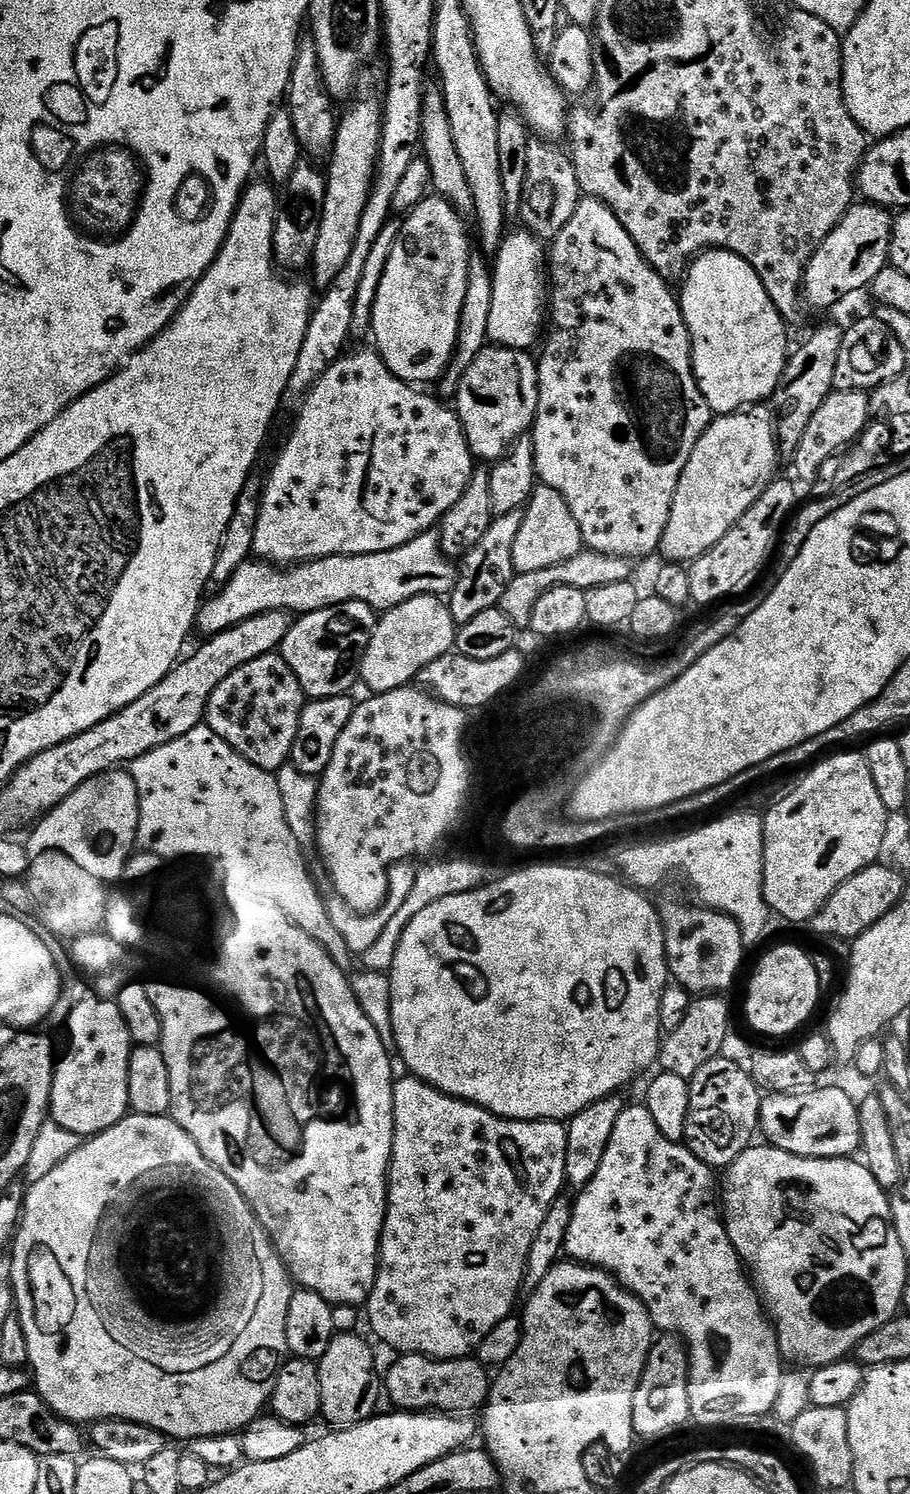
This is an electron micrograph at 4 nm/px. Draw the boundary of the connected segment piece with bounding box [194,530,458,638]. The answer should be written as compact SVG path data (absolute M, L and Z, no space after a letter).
M436 530L424 532L394 550L378 554L327 556L295 566L277 566L267 560L250 558L238 566L234 578L217 591L220 593L196 613L194 628L197 633L201 632L201 637L207 638L258 614L317 612L351 600L366 602L377 610L387 610L415 596L447 597L454 590L457 575L457 565L442 550L440 533Z

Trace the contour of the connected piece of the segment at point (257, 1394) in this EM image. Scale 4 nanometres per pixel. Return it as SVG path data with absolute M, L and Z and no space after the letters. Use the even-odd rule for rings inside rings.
M129 1114L97 1136L85 1139L80 1148L62 1162L62 1166L50 1170L46 1178L31 1184L24 1198L20 1226L10 1245L10 1261L14 1308L26 1334L26 1346L30 1346L28 1364L34 1377L34 1388L63 1420L71 1420L77 1426L91 1426L98 1420L129 1420L163 1432L173 1441L187 1442L203 1436L239 1433L269 1407L277 1369L289 1355L286 1314L290 1310L293 1281L238 1186L234 1186L222 1170L214 1167L202 1150L198 1150L194 1138L190 1138L190 1134L168 1116ZM207 1200L209 1224L205 1236L202 1229L196 1228L192 1236L168 1237L168 1215L176 1216L181 1212L188 1216L193 1212L200 1216Z

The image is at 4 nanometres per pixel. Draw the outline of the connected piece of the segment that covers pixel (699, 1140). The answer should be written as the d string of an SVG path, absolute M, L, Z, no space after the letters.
M721 1054L706 1062L690 1081L690 1118L686 1118L683 1143L709 1168L727 1169L758 1136L762 1093L751 1071Z

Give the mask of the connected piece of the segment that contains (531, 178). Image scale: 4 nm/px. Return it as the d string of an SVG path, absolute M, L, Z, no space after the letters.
M532 138L528 142L528 156L526 165L526 182L522 186L522 206L519 219L524 220L523 227L542 242L551 242L558 234L562 234L562 226L574 218L582 199L580 183L572 165L571 155L560 148L555 148L553 141L548 138Z

